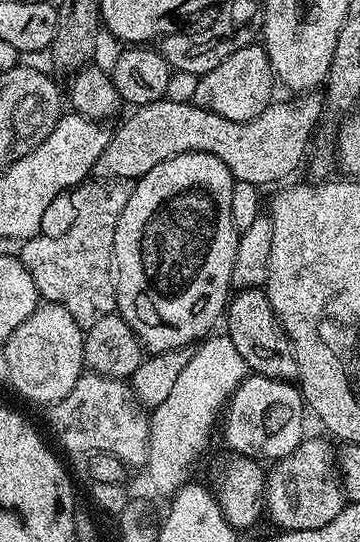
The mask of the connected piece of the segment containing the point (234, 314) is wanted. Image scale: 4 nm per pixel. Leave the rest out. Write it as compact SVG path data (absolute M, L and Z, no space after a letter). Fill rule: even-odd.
M265 289L240 290L231 297L224 315L224 334L232 340L233 347L240 352L251 375L259 374L267 380L294 382L298 376L294 349L284 332Z

